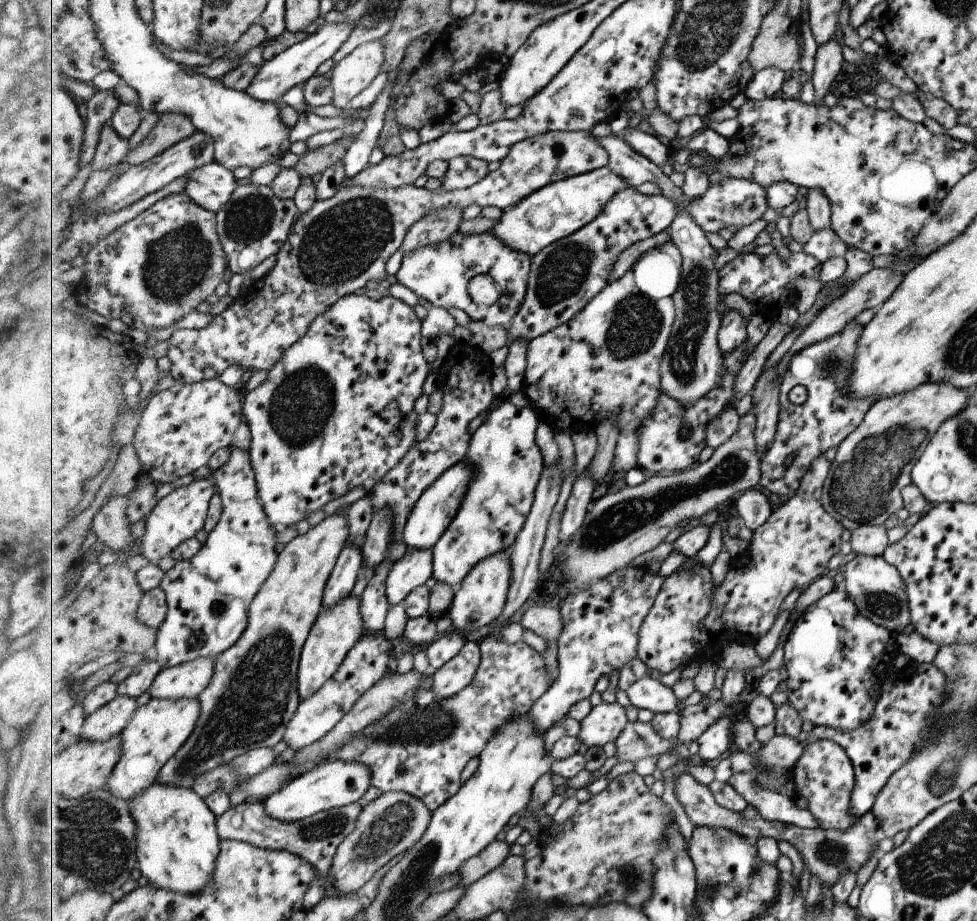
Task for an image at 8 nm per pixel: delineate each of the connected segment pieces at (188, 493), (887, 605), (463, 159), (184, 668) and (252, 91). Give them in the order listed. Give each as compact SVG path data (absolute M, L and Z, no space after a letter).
M200 478L160 499L146 520L145 532L141 537L142 555L156 564L165 556L173 556L173 552L180 544L197 536L199 530L204 530L210 504L217 493L215 484L211 484L206 478Z
M856 555L843 565L842 590L849 600L860 611L861 616L868 617L873 624L882 626L885 630L896 635L909 624L909 606L905 584L894 566L887 564L881 555Z
M471 155L452 158L449 161L449 170L441 185L435 192L451 192L455 189L466 189L479 184L489 176L489 162Z
M209 656L166 668L157 676L149 693L153 699L181 700L201 696L215 674L217 657Z
M339 22L337 24L324 23L322 28L310 37L286 48L282 53L264 63L261 66L260 74L257 74L256 79L246 90L249 96L263 102L279 103L291 88L307 83L315 76L315 72L319 70L319 66L325 60L335 56L335 52L351 38L355 27L356 23L351 22L341 22L341 24Z

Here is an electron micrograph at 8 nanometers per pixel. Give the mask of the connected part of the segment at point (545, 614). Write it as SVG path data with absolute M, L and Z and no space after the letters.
M531 606L525 609L521 623L545 638L547 642L555 642L563 632L563 616L561 608L549 606Z

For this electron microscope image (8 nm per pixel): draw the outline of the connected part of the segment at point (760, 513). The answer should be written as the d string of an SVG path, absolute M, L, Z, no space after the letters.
M762 489L747 490L735 503L741 522L753 532L761 528L773 514L767 497L767 492Z

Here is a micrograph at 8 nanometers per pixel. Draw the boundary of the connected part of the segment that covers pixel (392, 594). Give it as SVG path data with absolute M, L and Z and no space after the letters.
M407 546L402 558L396 561L387 580L387 598L391 606L408 598L416 588L433 579L433 548Z

